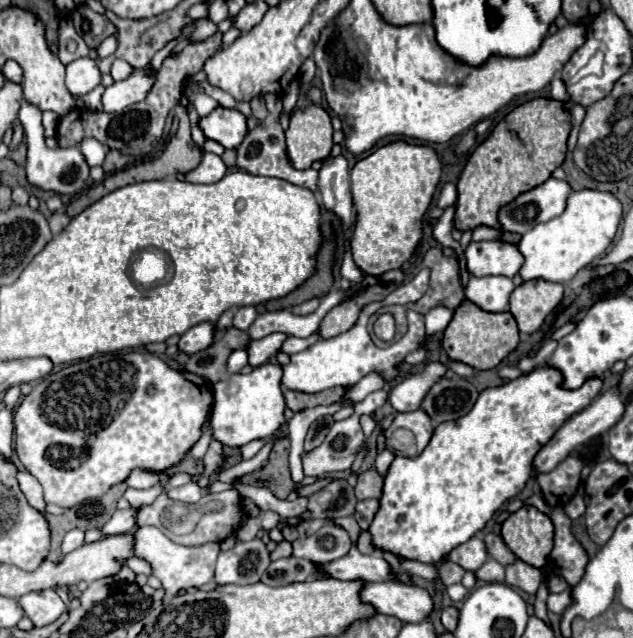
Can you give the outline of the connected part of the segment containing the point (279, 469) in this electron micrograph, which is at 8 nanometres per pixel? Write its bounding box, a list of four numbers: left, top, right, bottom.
[248,437,296,499]

